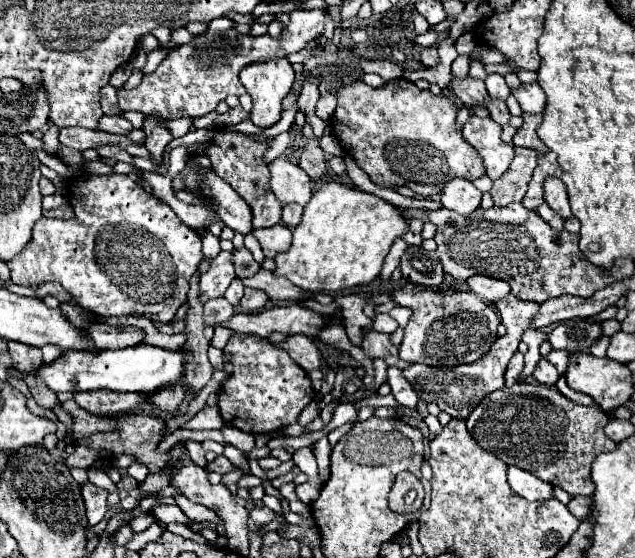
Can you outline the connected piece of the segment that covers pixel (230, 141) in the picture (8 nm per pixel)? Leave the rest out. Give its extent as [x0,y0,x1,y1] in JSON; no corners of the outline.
[205,126,283,228]

